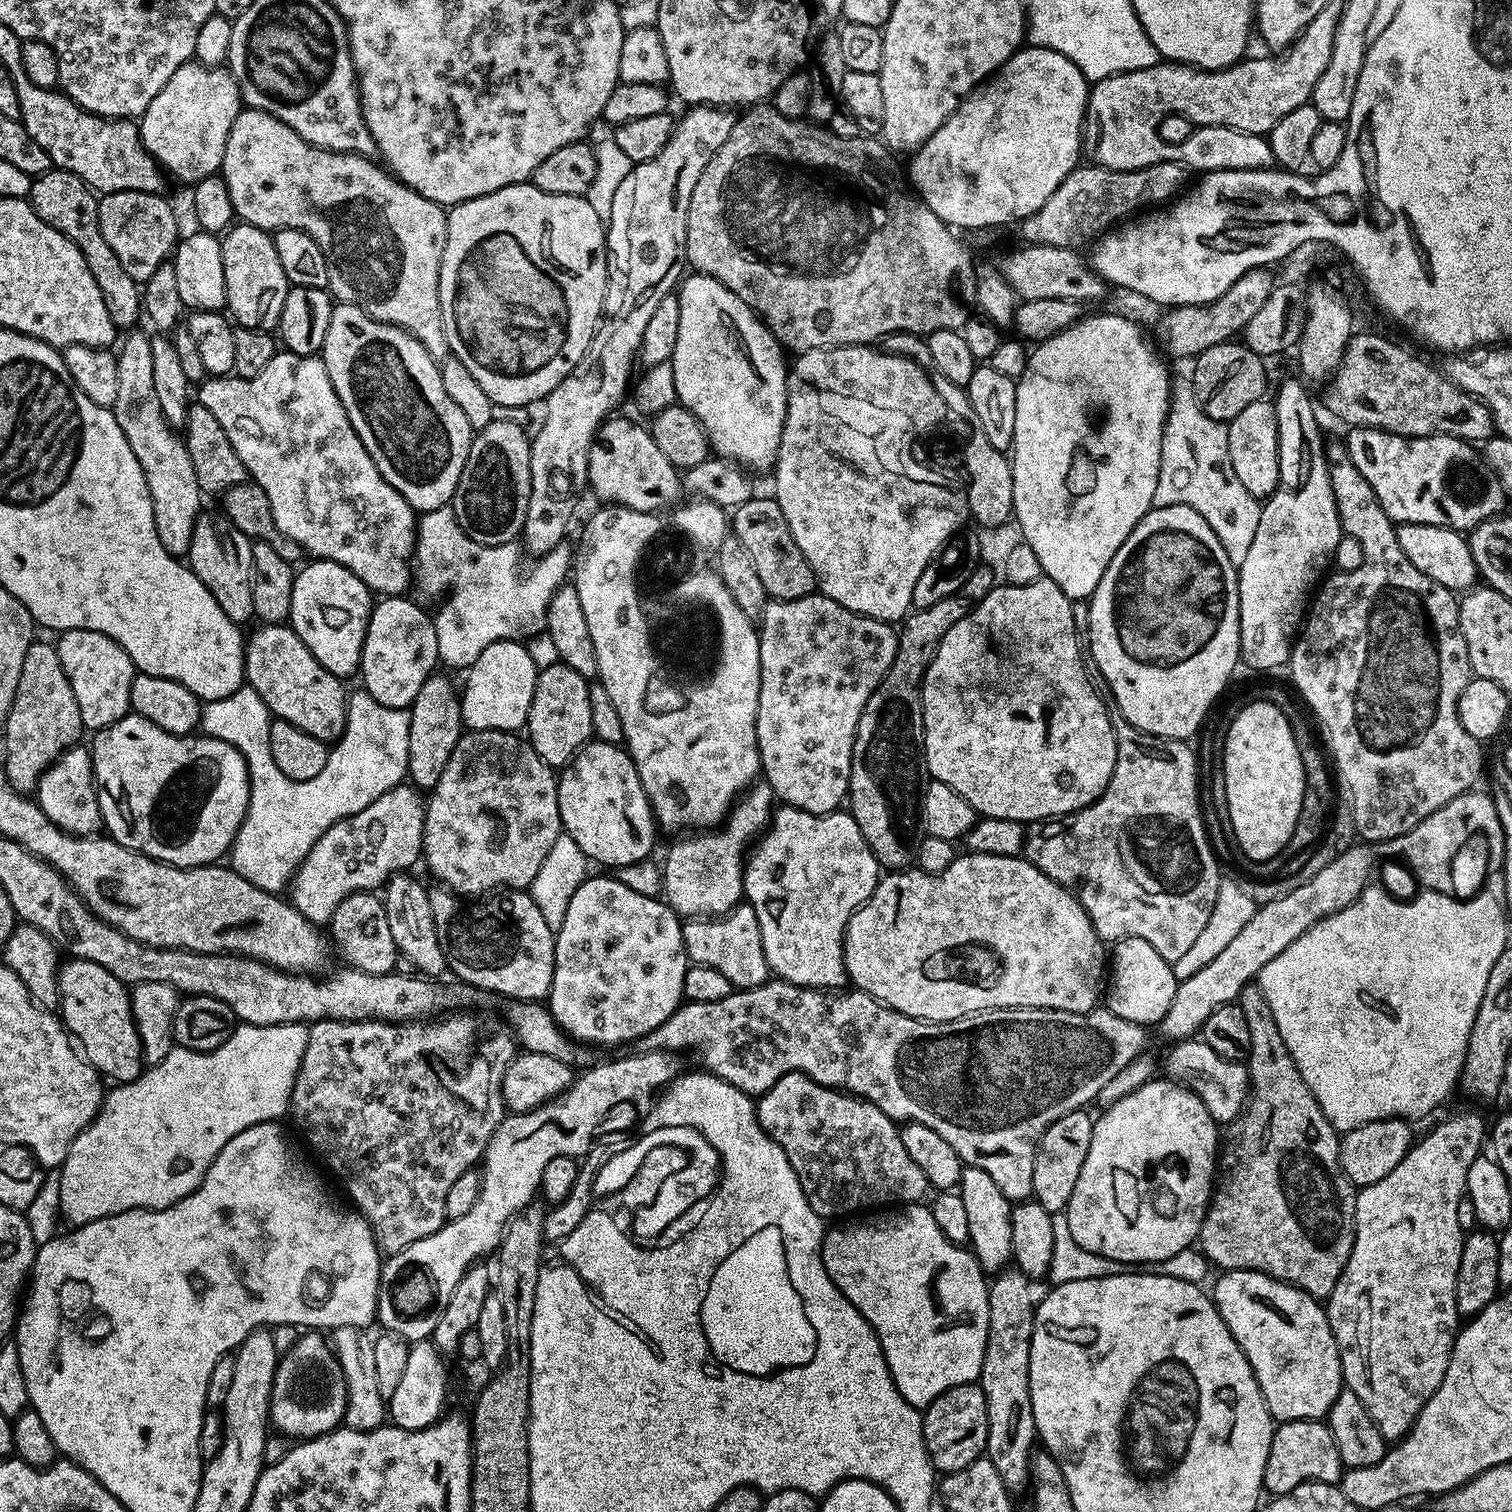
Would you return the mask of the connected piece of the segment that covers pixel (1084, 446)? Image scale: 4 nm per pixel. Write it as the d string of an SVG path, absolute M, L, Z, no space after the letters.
M1104 312L1101 316L1085 315L1078 323L1073 324L1071 328L1058 335L1050 337L1048 340L1039 341L1031 349L1028 357L1028 365L1026 370L1016 380L1016 405L1014 406L1014 438L1010 449L1010 463L1012 466L1012 510L1014 513L1015 523L1020 523L1020 532L1023 543L1030 546L1030 550L1034 550L1040 563L1040 571L1047 579L1054 582L1054 586L1058 586L1058 590L1062 590L1062 594L1066 594L1069 600L1088 600L1094 594L1094 590L1098 586L1098 582L1102 582L1102 574L1106 574L1106 566L1110 566L1110 562L1114 558L1114 554L1118 554L1118 550L1122 546L1122 542L1126 542L1126 538L1130 538L1130 534L1134 530L1134 526L1138 526L1140 519L1144 517L1152 507L1152 499L1154 498L1154 490L1158 486L1158 470L1160 469L1160 459L1162 458L1162 434L1164 433L1164 423L1168 417L1168 405L1172 398L1173 381L1168 381L1168 368L1148 349L1148 344L1144 341L1144 332L1132 320L1127 320L1124 316L1115 316L1112 312Z

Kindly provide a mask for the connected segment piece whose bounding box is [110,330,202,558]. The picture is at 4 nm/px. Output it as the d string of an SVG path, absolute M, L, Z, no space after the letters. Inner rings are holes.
M140 330L127 333L124 340L124 349L116 356L118 366L118 398L114 398L110 412L115 416L116 424L122 426L124 439L130 442L132 455L138 458L140 475L148 487L148 502L154 506L154 526L156 536L162 538L164 551L174 558L187 557L190 542L194 534L196 519L202 515L200 499L202 493L198 486L198 477L194 474L194 462L190 462L188 448L184 444L181 433L166 422L162 414L162 406L158 402L158 394L152 385L152 341Z

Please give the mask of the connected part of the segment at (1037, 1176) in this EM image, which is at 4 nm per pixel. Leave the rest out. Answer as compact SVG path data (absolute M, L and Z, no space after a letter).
M1087 1111L1071 1112L1062 1118L1058 1118L1049 1126L1040 1137L1038 1147L1034 1155L1034 1186L1032 1196L1046 1209L1047 1212L1060 1214L1067 1209L1070 1202L1070 1194L1074 1194L1074 1182L1078 1182L1078 1174L1082 1174L1082 1162L1086 1162L1086 1150L1090 1150L1090 1138L1092 1137L1093 1117L1087 1116Z

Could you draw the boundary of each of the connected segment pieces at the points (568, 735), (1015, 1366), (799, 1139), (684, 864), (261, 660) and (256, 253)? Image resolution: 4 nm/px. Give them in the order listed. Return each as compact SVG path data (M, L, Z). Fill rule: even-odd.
M558 663L554 666L546 666L536 673L536 685L534 686L534 702L530 702L530 714L526 725L526 739L533 750L553 770L563 769L569 764L576 753L593 739L592 722L590 720L590 692L589 677L578 674L578 670L570 670L570 666Z
M1015 1266L991 1277L988 1285L990 1322L978 1381L988 1411L986 1459L994 1462L994 1470L1002 1474L1002 1482L1012 1494L1029 1487L1030 1465L1038 1444L1034 1406L1030 1406L1030 1342L1037 1306L1034 1296L1032 1300L1032 1288L1033 1281Z
M788 1072L778 1078L778 1082L770 1086L770 1090L759 1096L754 1107L756 1120L764 1133L778 1142L778 1146L782 1146L802 1186L802 1194L806 1194L806 1202L810 1202L810 1206L822 1218L844 1218L861 1210L914 1204L923 1201L924 1195L929 1195L930 1185L926 1174L922 1174L910 1154L906 1154L897 1121L882 1114L882 1110L878 1110L878 1106L874 1106L869 1100L838 1088L822 1086L804 1072Z
M760 778L753 783L732 805L723 824L711 830L696 830L691 834L681 835L668 848L662 859L663 891L662 896L669 906L681 918L715 918L724 916L731 908L745 899L744 895L744 861L750 845L761 834L768 831L774 811L772 787L768 781Z
M265 624L257 627L257 632L253 636L249 635L246 640L244 650L244 674L247 687L253 688L266 702L268 711L273 717L290 722L306 734L325 742L335 742L339 740L340 735L344 733L346 726L346 714L348 713L348 696L342 685L341 677L330 674L310 654L310 650L298 638L298 634L290 626L284 624Z
M233 223L220 240L226 274L226 308L239 327L272 332L279 329L282 306L290 287L272 236L253 224Z

